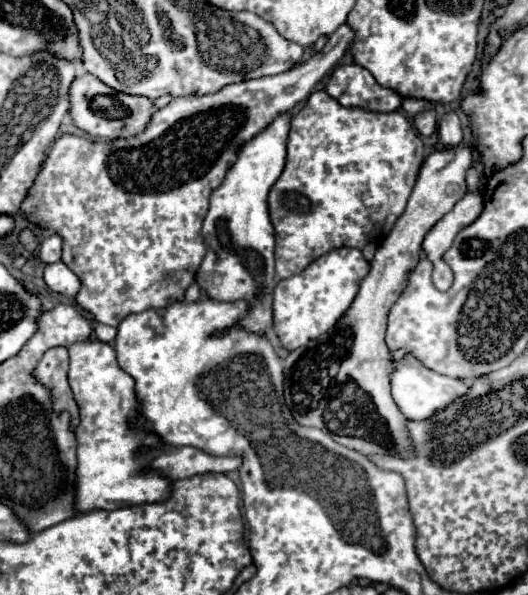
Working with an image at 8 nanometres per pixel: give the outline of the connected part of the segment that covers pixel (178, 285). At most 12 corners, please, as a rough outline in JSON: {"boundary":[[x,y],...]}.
{"boundary":[[342,59],[172,99],[138,137],[56,139],[22,203],[76,303],[182,301],[244,143]]}

